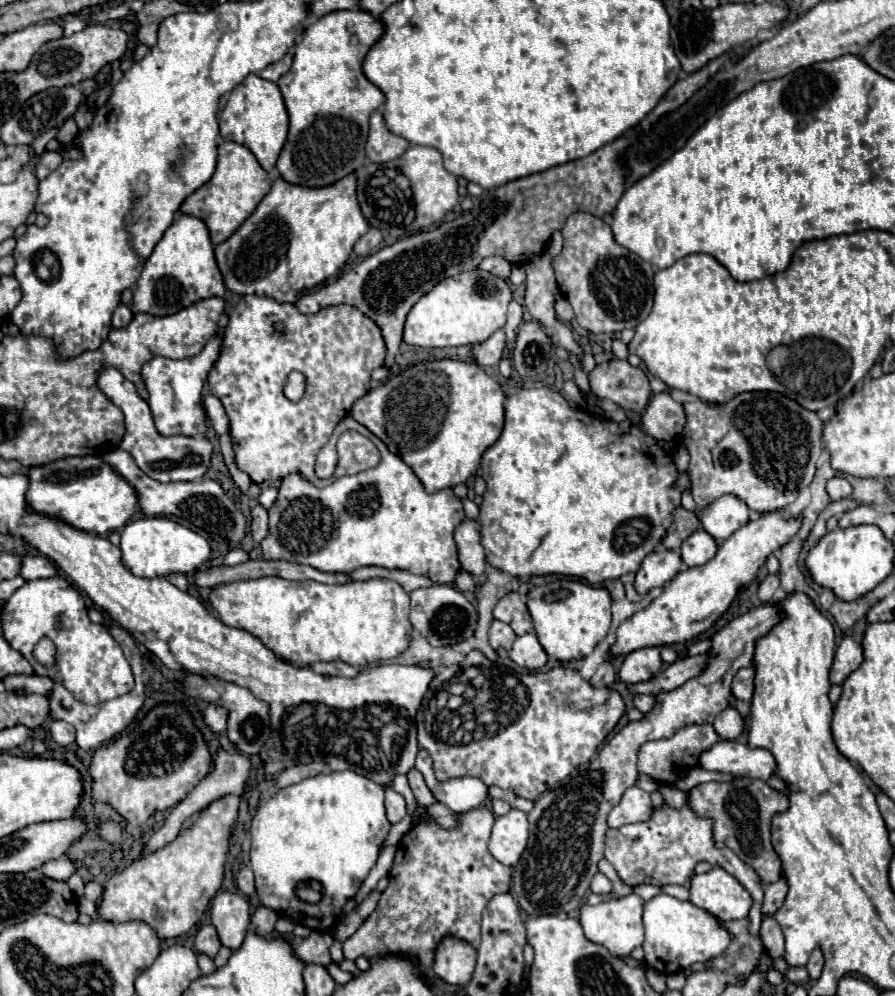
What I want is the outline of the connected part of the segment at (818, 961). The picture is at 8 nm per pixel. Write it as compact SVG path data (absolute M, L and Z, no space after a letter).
M814 949L812 955L810 955L810 961L808 961L808 965L806 965L810 979L818 979L820 973L822 973L822 967L824 967L824 957L822 957L820 949Z

